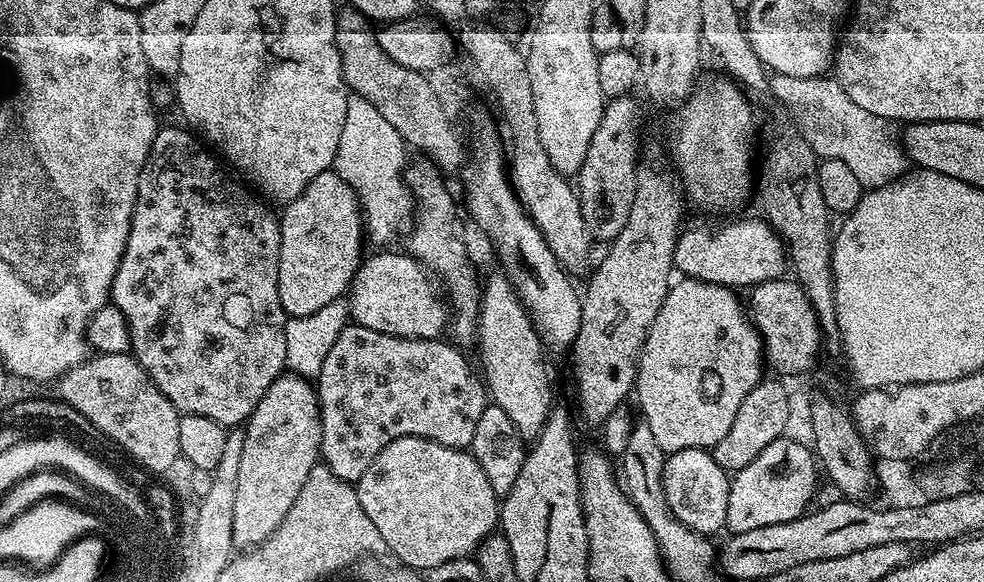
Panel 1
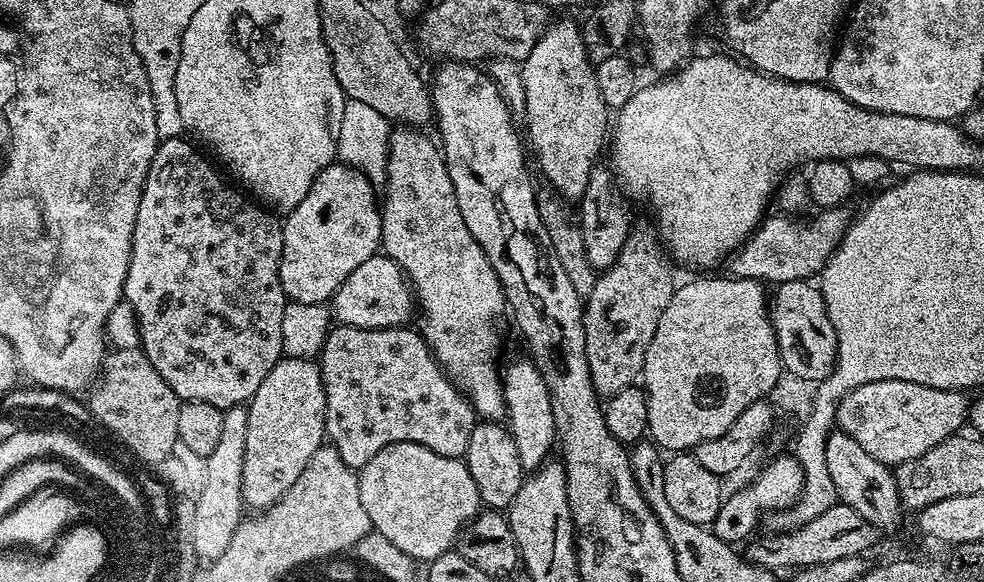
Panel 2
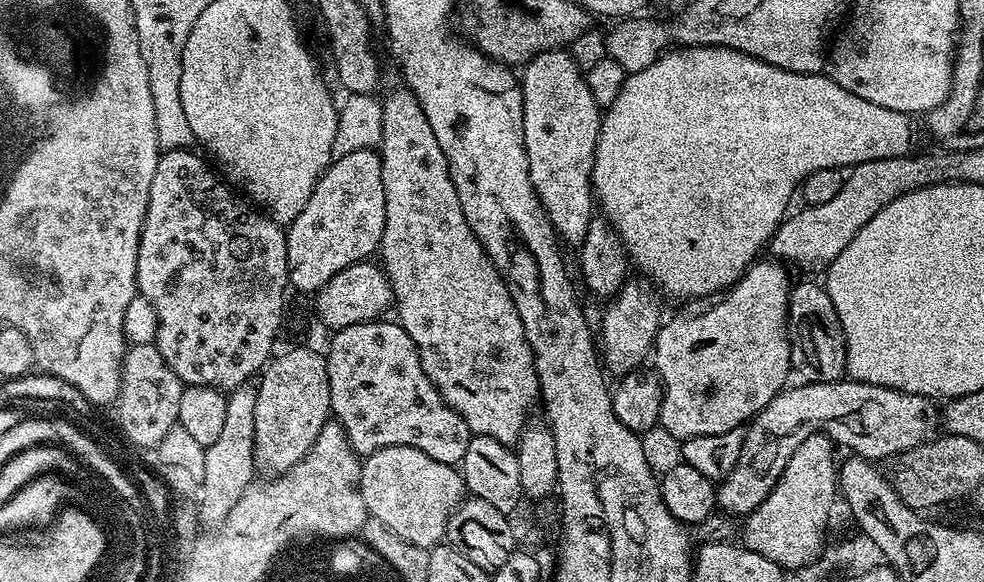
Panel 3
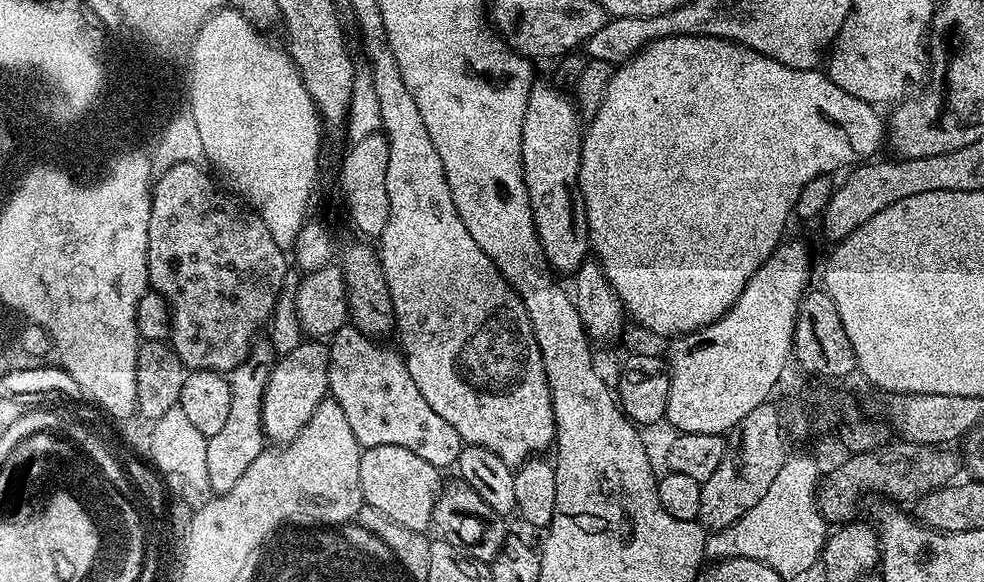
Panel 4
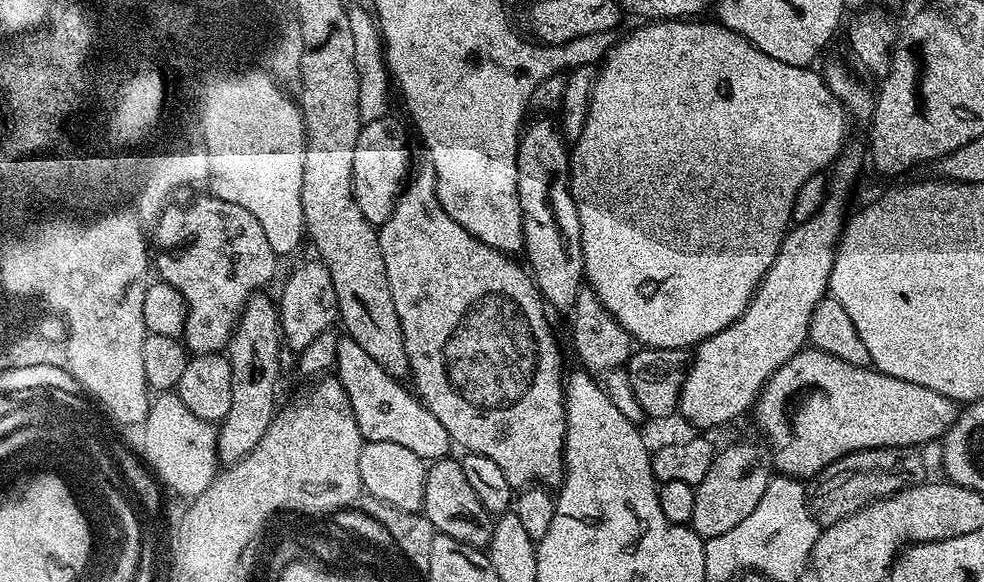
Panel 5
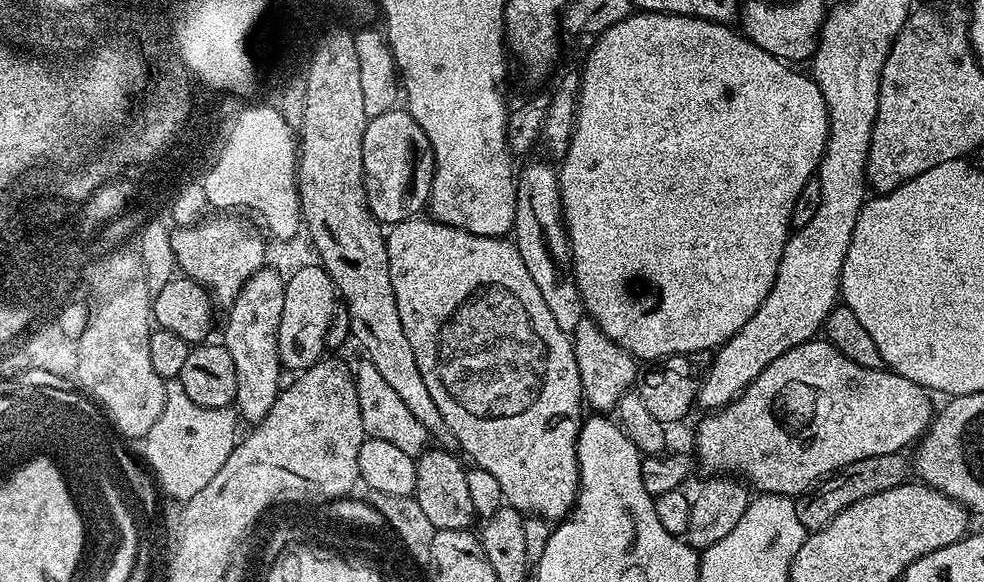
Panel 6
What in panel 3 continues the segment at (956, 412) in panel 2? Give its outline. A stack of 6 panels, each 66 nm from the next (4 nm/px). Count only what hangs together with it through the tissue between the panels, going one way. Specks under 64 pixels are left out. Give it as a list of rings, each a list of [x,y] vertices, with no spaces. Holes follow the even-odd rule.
[[[841,378],[830,382],[829,384],[813,384],[811,382],[800,382],[797,383],[797,388],[792,388],[793,386],[785,387],[784,391],[778,393],[775,398],[768,403],[768,405],[761,410],[757,416],[753,416],[751,420],[748,421],[746,427],[744,428],[744,441],[742,442],[742,452],[738,454],[738,462],[730,474],[725,480],[719,481],[716,484],[716,508],[719,509],[721,513],[727,514],[732,518],[743,518],[748,515],[748,513],[755,510],[762,501],[770,494],[770,490],[780,481],[786,470],[786,466],[790,462],[790,458],[794,454],[794,450],[798,450],[798,446],[802,446],[802,442],[806,442],[806,438],[814,432],[821,430],[826,430],[826,436],[829,441],[832,440],[836,444],[841,444],[844,448],[849,448],[847,451],[849,453],[858,455],[862,457],[863,460],[870,460],[873,462],[884,462],[891,461],[892,457],[902,454],[906,450],[910,450],[914,446],[923,444],[925,440],[929,439],[933,435],[932,427],[937,427],[938,424],[938,408],[935,408],[933,401],[926,396],[919,396],[918,394],[910,394],[909,392],[903,392],[897,388],[887,388],[886,386],[878,386],[877,384],[867,384],[861,380],[854,380],[851,378]]]

